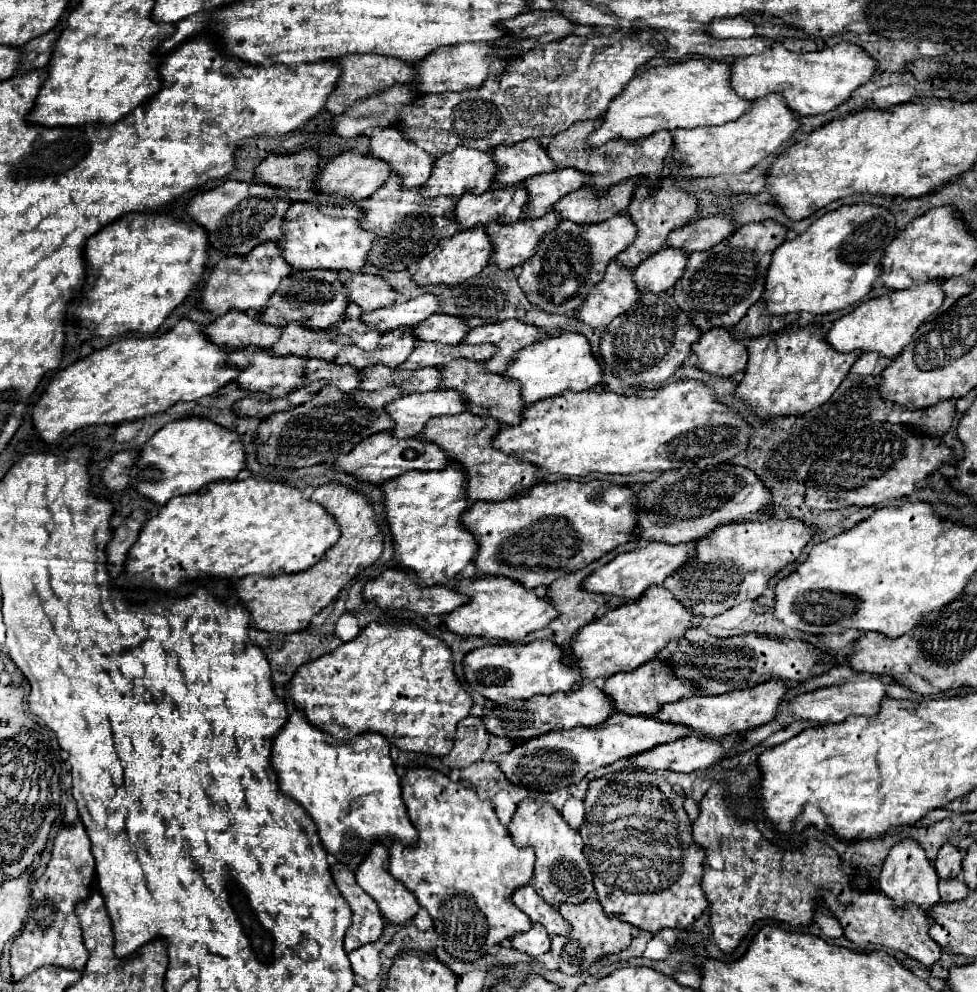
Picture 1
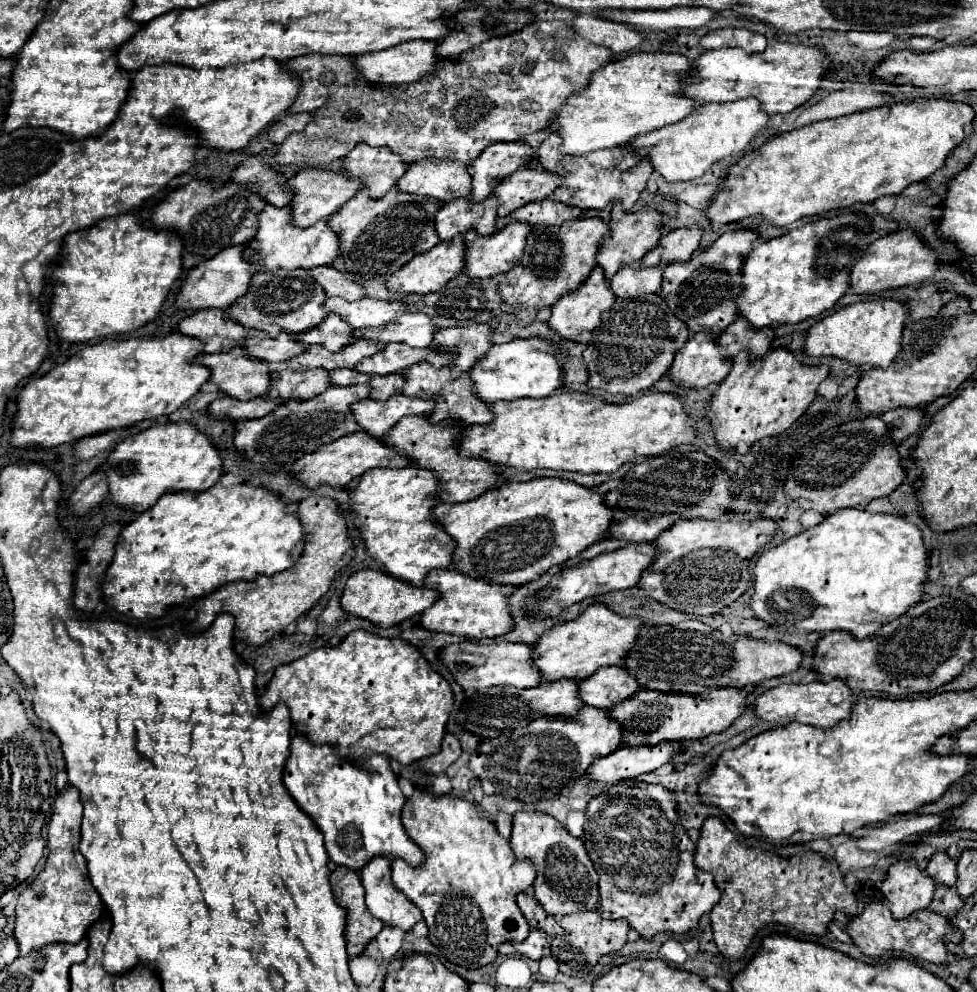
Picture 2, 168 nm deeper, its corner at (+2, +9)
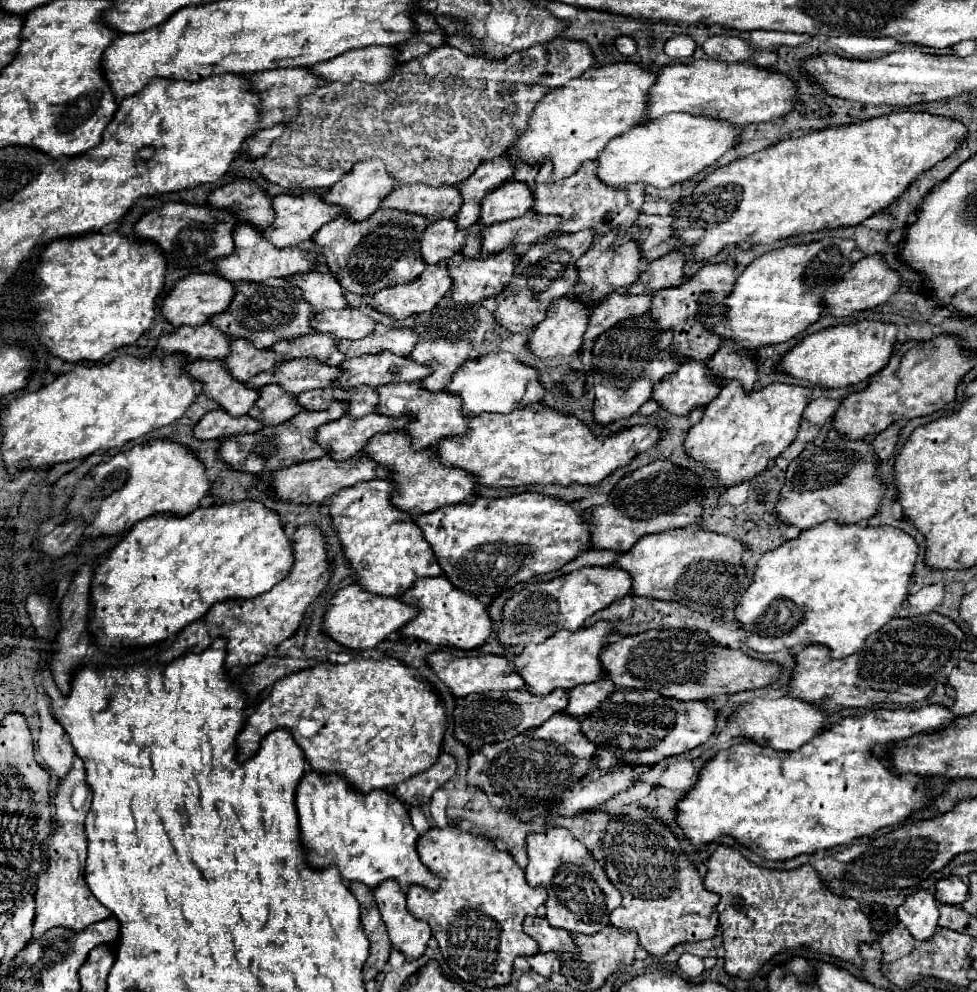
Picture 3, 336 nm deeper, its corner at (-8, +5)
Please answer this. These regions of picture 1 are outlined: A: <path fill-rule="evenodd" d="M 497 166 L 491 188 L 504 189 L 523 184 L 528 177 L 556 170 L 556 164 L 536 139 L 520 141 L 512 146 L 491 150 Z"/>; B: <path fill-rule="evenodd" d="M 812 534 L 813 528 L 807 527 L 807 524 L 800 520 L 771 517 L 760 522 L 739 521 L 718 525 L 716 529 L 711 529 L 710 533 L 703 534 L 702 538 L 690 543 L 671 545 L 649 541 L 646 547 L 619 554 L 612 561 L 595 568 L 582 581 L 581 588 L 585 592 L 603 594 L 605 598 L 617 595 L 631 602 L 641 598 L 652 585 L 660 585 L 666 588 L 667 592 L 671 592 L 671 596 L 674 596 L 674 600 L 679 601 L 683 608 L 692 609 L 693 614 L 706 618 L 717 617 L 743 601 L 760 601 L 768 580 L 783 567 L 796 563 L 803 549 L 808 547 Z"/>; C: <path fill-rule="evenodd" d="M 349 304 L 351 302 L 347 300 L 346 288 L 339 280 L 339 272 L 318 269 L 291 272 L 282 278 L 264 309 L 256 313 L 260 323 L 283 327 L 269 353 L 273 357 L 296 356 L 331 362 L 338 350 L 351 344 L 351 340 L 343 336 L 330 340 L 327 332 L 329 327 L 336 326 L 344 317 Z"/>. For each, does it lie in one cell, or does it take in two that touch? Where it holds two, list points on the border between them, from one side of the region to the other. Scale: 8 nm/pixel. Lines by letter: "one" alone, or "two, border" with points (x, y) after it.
A: one
B: two, border (695, 542), (694, 552), (661, 583), (662, 585)
C: two, border (283, 328), (289, 323), (300, 323), (304, 327), (315, 331), (326, 330)

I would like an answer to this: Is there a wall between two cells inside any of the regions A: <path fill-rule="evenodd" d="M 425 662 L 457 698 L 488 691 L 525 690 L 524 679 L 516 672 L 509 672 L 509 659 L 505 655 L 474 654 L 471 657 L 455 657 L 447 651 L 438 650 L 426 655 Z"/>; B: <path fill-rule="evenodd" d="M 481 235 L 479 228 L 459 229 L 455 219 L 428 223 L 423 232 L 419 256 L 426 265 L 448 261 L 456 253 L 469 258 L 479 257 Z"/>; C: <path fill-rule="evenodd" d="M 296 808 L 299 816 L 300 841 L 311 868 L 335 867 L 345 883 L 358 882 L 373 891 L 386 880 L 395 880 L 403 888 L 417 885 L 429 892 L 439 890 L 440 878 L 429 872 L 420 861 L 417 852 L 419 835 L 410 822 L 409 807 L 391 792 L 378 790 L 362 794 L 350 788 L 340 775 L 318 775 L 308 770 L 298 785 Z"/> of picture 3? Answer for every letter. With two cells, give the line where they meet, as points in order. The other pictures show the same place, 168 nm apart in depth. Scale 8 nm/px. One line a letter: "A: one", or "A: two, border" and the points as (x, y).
A: one
B: one
C: one

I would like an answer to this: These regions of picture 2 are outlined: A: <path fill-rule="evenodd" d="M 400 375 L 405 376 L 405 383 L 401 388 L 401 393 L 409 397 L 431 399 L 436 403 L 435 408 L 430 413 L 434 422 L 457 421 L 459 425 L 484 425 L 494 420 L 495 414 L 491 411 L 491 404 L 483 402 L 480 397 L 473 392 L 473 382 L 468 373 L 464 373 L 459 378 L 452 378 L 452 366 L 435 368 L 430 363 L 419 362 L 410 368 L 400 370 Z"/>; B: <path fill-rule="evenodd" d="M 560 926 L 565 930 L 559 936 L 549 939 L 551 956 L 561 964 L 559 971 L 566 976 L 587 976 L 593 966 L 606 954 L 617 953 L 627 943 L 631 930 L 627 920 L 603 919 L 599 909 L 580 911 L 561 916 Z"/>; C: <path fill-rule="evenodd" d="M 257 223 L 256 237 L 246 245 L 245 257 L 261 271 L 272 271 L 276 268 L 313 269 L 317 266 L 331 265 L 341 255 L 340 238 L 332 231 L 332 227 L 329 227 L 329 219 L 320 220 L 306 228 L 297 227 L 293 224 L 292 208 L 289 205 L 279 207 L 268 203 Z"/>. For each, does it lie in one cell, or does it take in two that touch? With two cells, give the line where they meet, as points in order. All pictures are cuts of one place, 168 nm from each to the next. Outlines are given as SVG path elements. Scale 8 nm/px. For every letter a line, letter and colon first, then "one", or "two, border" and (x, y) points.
A: one
B: one
C: one

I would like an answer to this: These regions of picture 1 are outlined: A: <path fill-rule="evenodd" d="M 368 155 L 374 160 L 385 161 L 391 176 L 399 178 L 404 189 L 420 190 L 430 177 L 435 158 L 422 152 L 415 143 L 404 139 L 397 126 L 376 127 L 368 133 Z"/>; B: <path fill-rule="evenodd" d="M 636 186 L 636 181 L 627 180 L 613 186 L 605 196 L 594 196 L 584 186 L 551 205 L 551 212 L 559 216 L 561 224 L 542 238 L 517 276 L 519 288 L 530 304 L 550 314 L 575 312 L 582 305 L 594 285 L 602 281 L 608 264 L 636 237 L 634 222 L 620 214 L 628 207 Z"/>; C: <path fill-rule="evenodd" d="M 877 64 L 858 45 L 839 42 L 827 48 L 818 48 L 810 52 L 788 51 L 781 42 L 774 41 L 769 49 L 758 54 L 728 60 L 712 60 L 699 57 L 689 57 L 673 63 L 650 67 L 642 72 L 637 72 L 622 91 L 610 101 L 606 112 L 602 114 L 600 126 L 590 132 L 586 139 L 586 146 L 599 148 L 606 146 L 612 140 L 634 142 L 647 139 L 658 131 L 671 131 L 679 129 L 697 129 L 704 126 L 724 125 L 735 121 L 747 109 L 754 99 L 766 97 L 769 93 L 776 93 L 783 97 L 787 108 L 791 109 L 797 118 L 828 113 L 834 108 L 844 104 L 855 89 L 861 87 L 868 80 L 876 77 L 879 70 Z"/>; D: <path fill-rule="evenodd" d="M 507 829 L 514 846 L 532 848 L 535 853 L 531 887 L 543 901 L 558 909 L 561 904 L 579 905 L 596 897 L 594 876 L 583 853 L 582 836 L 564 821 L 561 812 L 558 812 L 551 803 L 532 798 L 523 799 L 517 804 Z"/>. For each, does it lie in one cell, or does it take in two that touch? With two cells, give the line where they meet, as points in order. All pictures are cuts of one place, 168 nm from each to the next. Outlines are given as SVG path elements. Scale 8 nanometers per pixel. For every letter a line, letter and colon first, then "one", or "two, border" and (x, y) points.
A: one
B: two, border (619, 214), (617, 213), (600, 222), (589, 224), (561, 220)
C: two, border (730, 61), (729, 86), (741, 98), (751, 101)
D: one

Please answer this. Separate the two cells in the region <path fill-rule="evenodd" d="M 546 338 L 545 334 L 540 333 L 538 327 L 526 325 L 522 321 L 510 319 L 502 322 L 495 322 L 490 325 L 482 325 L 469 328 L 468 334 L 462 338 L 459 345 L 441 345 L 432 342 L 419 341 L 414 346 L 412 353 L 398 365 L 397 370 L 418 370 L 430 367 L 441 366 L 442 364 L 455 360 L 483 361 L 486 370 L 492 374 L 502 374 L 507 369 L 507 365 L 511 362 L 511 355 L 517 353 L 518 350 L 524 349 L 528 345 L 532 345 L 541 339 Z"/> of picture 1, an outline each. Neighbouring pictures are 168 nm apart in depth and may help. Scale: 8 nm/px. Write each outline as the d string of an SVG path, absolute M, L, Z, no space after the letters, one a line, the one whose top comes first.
M510 319L469 328L468 334L462 338L462 344L490 344L495 348L494 355L485 361L486 370L492 374L502 374L511 362L511 355L541 339L546 338L538 327L526 325L522 321Z
M419 341L412 353L398 365L397 370L418 370L441 366L455 360L483 361L494 355L495 348L490 344L441 345L432 342Z

